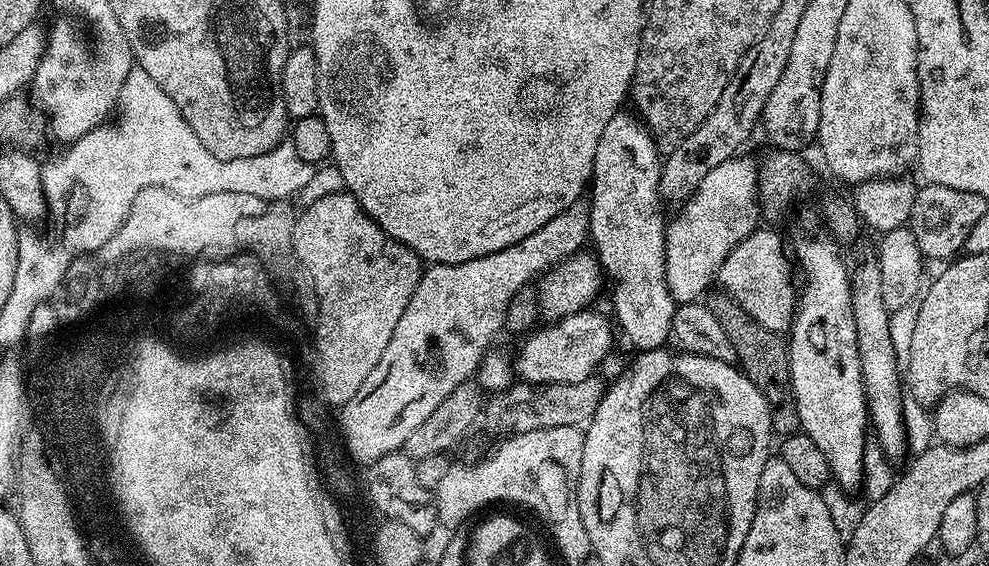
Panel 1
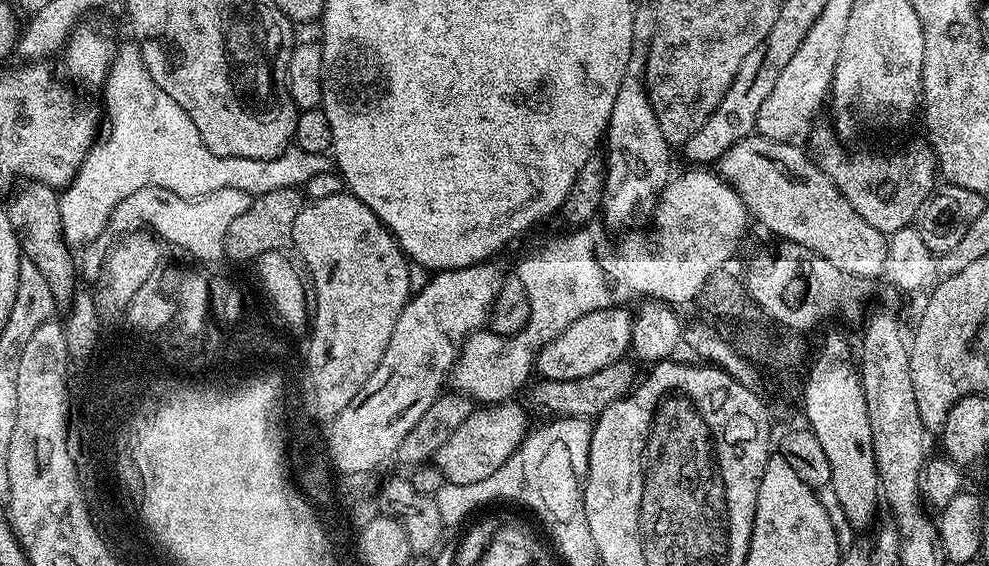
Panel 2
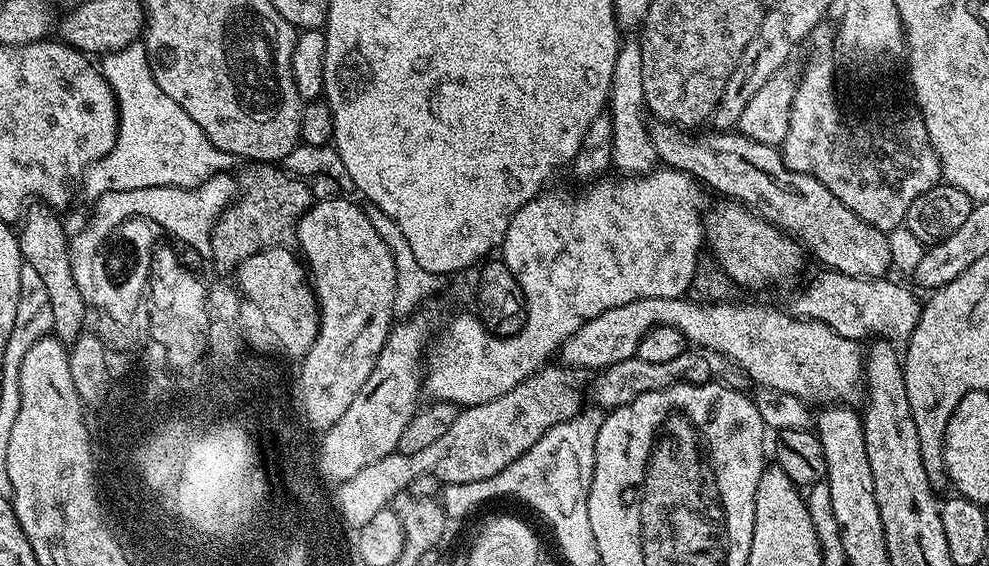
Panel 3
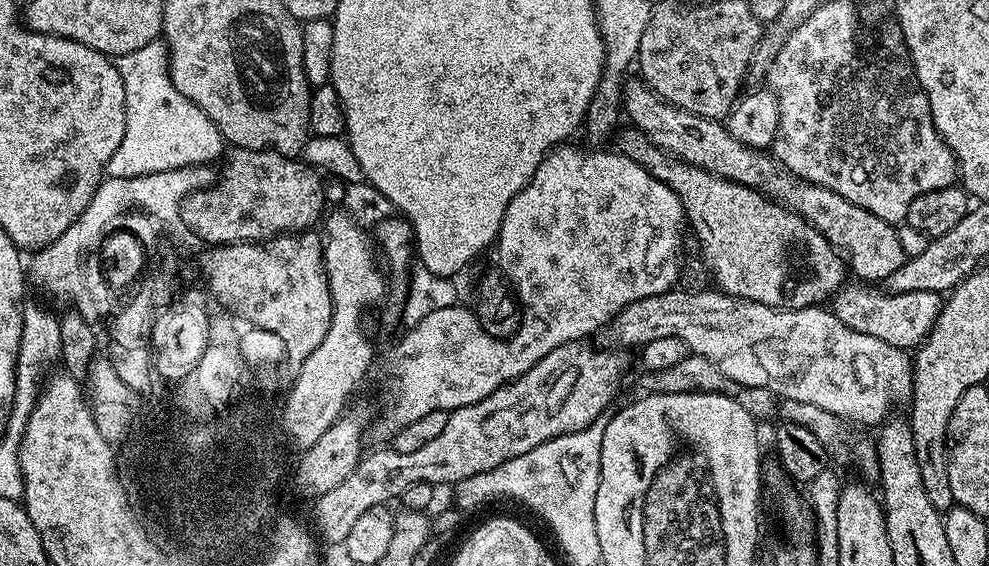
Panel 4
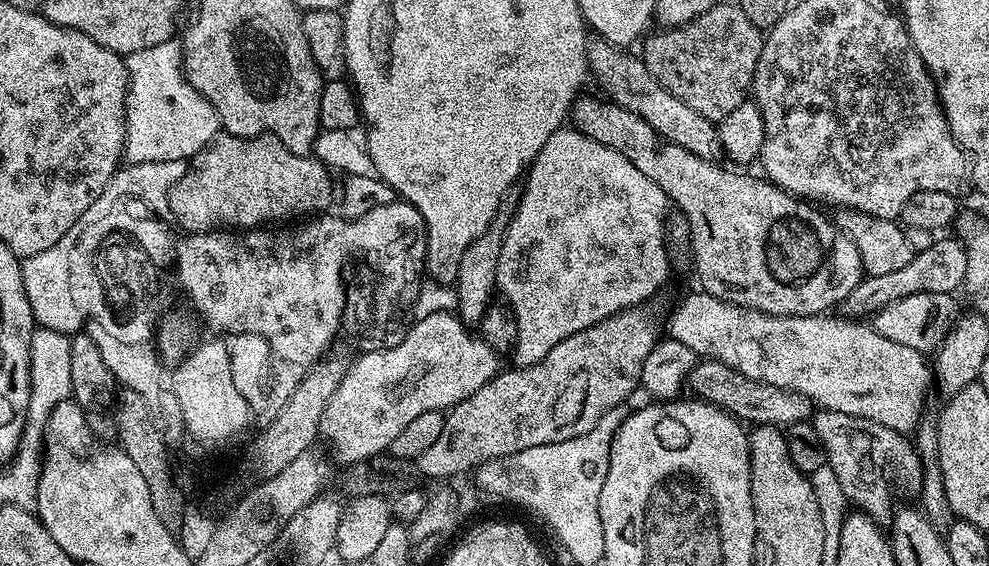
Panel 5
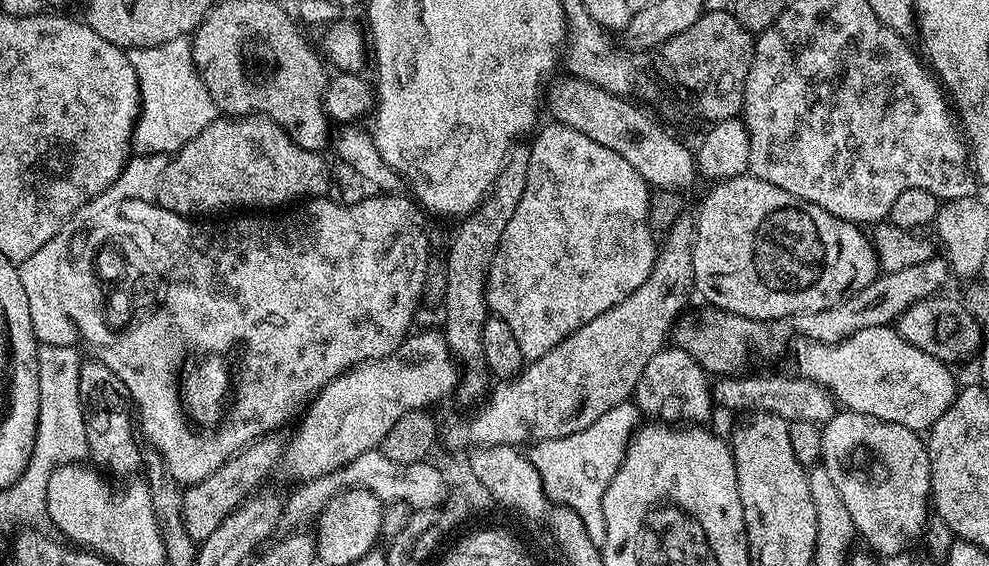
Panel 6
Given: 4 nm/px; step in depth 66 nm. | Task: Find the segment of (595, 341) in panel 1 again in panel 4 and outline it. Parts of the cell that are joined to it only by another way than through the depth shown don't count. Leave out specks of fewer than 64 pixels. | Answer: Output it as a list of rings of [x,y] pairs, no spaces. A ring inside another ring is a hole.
[[[673,290],[642,298],[626,306],[607,324],[602,336],[616,350],[632,350],[632,347],[635,349],[654,342],[654,338],[678,338],[691,355],[713,360],[720,365],[733,385],[770,390],[773,397],[781,401],[793,399],[818,406],[852,426],[879,426],[889,415],[888,407],[891,404],[907,405],[912,399],[912,360],[909,353],[879,338],[870,338],[870,334],[858,334],[858,330],[850,330],[824,306],[771,308],[762,306],[762,302],[737,300],[719,290]]]

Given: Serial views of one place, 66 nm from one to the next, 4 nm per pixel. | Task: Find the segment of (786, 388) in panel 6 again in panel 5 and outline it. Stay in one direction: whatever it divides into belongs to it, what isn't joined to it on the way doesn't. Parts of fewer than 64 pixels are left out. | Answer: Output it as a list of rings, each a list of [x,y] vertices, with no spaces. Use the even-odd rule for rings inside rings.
[[[704,358],[686,377],[687,387],[692,387],[695,399],[705,400],[708,404],[718,406],[741,422],[749,425],[774,424],[787,426],[805,423],[813,415],[814,405],[810,398],[797,392],[782,390],[778,386],[770,386],[761,380],[746,378],[736,369],[726,366],[721,360]]]

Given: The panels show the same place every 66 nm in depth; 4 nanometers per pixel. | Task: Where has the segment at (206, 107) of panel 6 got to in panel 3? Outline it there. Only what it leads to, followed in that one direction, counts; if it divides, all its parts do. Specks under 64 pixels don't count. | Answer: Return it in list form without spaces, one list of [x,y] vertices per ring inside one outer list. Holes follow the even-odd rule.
[[[137,42],[116,52],[107,53],[103,60],[104,77],[108,79],[108,84],[116,95],[116,105],[120,110],[120,132],[110,154],[106,154],[97,164],[88,167],[82,192],[83,195],[89,196],[89,201],[95,202],[110,191],[134,191],[135,188],[198,188],[219,172],[233,171],[232,167],[238,164],[237,157],[218,150],[218,146],[212,144],[202,126],[198,126],[198,122],[194,122],[194,118],[190,118],[190,114],[186,114],[186,110],[182,110],[182,106],[178,106],[178,102],[174,102],[174,98],[170,98],[170,94],[166,94],[162,86],[158,86],[158,82],[152,76],[152,63],[148,60],[148,52],[143,43]]]

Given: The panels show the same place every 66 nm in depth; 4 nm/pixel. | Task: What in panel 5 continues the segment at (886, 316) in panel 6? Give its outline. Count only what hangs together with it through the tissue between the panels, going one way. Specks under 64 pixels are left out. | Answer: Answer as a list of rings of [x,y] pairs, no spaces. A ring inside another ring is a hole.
[[[937,239],[926,250],[912,255],[906,266],[881,276],[865,275],[854,290],[844,299],[843,315],[848,318],[868,318],[882,306],[890,306],[890,302],[898,302],[898,298],[910,298],[910,294],[946,294],[955,293],[964,283],[966,274],[966,250],[959,239]]]

